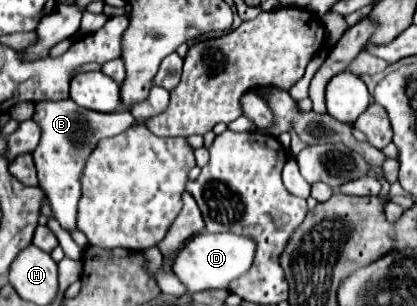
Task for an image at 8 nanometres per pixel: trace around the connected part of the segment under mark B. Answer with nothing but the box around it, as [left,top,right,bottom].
[33,100,133,232]

